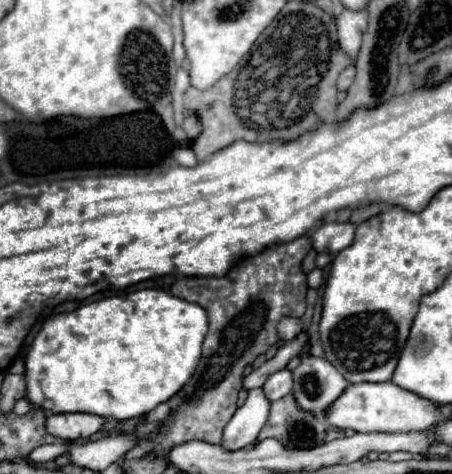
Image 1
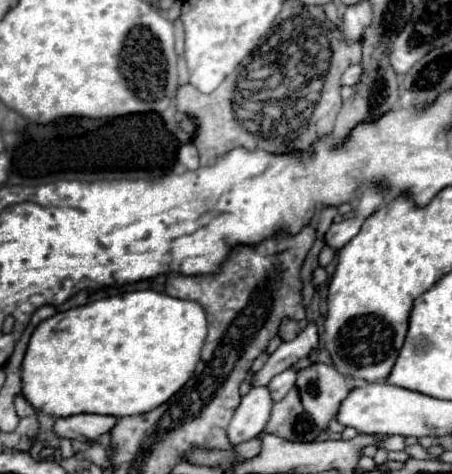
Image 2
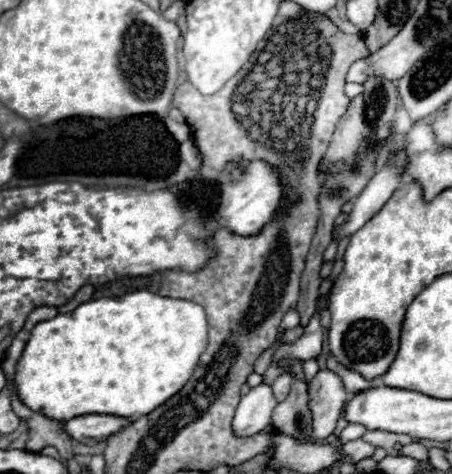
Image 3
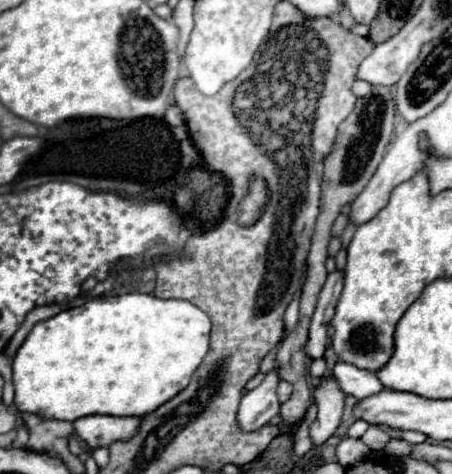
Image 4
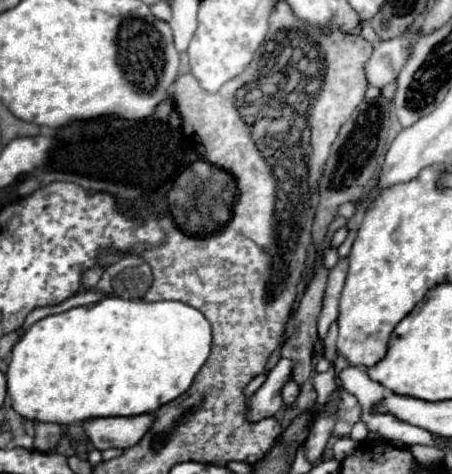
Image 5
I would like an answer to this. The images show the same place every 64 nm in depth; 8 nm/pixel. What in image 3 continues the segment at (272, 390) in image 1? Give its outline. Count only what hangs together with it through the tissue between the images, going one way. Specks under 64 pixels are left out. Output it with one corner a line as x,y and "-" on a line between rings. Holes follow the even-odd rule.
284,372
284,374
280,374
280,376
272,382
272,392
274,392
274,396
276,396
278,402
282,402
282,400
288,396
292,380
294,380
292,372

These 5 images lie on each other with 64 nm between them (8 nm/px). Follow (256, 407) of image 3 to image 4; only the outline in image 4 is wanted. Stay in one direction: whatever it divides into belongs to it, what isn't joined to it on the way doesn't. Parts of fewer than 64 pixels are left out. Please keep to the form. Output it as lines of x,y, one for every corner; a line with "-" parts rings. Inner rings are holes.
272,370
266,374
264,382
246,392
240,408
238,408
238,426
244,432
254,432
266,424
270,424
280,408
280,402
276,398
276,384
278,384
278,372

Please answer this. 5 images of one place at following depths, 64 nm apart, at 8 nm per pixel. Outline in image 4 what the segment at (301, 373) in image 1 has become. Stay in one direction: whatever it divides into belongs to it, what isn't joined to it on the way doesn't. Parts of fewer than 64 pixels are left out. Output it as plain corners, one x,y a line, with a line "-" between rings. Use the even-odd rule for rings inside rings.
322,376
322,382
314,386
314,402
318,406
318,416
310,426
310,438
314,444
324,444
338,428
346,394
340,390
334,376

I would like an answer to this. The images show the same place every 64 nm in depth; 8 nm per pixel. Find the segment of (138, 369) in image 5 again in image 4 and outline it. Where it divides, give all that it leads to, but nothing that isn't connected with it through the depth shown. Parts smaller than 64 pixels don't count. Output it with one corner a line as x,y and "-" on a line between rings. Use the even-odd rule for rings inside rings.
124,294
124,296
104,296
104,298
92,298
86,304
64,310
44,322
38,322
24,344
20,346
14,362
12,362
12,372
14,372
14,390
16,398
14,404
22,412
32,412
38,416
46,416
50,420
68,420
74,422
74,418
80,416
90,416
90,414
110,414
110,416
146,416
154,412
158,406
168,402
172,396
182,392
188,386
188,380
192,378
194,370
200,366
202,358
208,352
208,340
210,340
210,320
208,316
194,306
188,300
162,300
152,294

